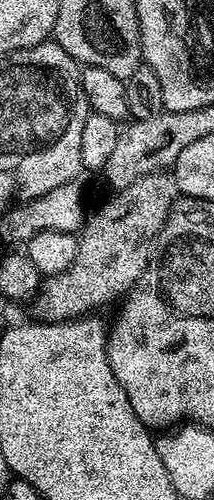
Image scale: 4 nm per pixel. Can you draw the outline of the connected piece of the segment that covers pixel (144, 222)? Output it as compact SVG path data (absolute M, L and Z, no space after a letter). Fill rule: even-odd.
M164 169L141 177L141 181L133 181L133 185L114 192L110 197L108 203L96 209L92 219L90 216L84 222L75 264L65 273L46 280L47 311L52 320L81 319L113 299L123 299L146 273L159 235L180 193L174 174Z

